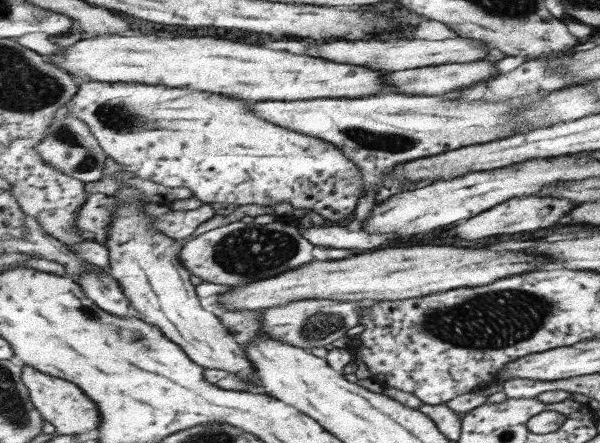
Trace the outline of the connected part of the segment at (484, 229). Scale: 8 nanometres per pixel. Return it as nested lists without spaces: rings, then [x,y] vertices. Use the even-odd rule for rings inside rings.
[[[525,197],[525,199],[513,199],[503,205],[497,205],[497,209],[491,209],[489,213],[481,213],[467,223],[459,225],[459,235],[463,239],[483,239],[483,237],[493,237],[493,235],[515,235],[515,233],[525,233],[525,231],[537,231],[551,227],[559,223],[563,217],[567,217],[577,203],[571,199],[551,199],[551,197]],[[527,227],[527,229],[525,229]]]

